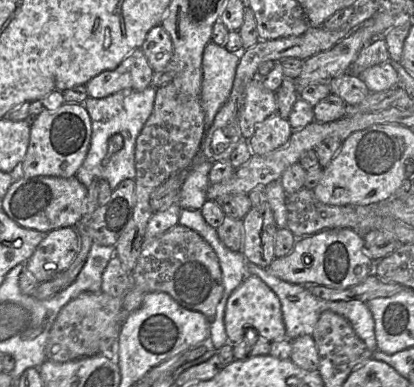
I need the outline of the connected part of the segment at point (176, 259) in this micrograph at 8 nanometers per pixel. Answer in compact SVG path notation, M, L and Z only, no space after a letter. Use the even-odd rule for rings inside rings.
M180 224L154 238L144 239L131 279L144 293L167 293L182 307L198 311L207 318L215 315L224 291L214 250L197 232Z

